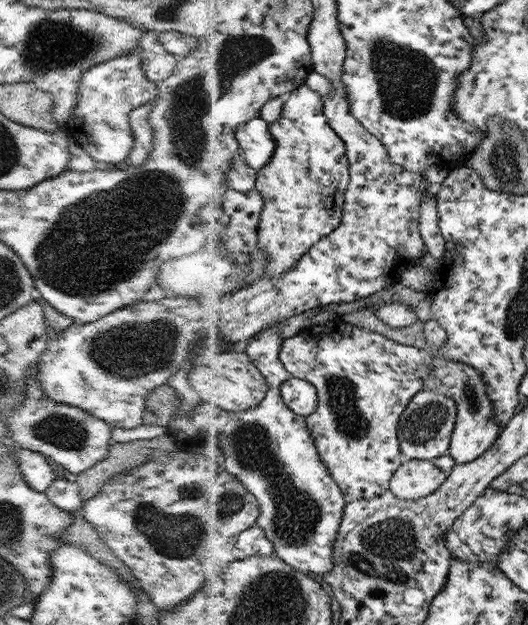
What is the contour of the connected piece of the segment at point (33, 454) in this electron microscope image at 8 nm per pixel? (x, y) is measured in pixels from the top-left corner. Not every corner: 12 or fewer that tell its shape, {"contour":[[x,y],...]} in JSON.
{"contour":[[18,449],[29,487],[45,493],[56,478],[45,456]]}

